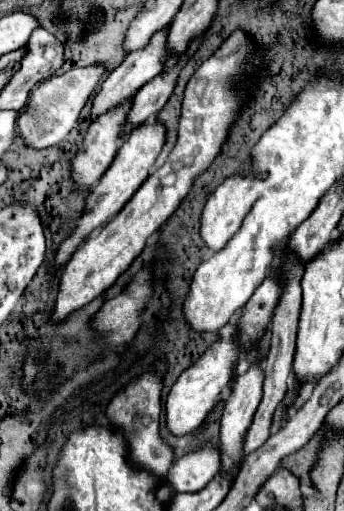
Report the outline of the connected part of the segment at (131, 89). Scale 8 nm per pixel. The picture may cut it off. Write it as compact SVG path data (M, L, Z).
M165 29L161 33L155 33L153 41L149 41L149 45L137 53L129 53L125 57L125 61L113 69L109 73L109 77L101 83L99 91L93 95L93 107L91 107L91 121L97 121L101 115L109 113L111 109L119 107L121 103L125 103L127 99L131 99L147 81L151 81L153 77L157 77L161 73L161 45L165 45Z

